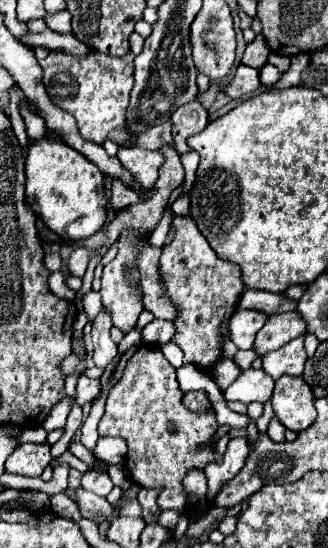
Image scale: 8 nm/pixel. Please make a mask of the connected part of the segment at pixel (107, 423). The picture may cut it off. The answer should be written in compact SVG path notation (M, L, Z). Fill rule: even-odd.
M140 346L128 360L122 378L114 384L106 400L106 412L98 424L100 436L120 436L128 442L126 470L144 488L158 488L158 506L192 514L192 506L182 490L182 478L190 468L204 468L214 460L212 448L200 450L218 430L214 412L192 416L182 406L182 390L174 366L162 356L158 346ZM134 444L134 446L132 446ZM206 460L206 464L202 464Z

